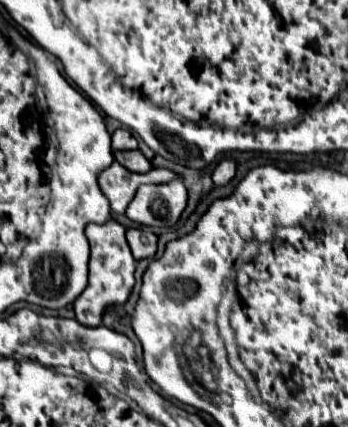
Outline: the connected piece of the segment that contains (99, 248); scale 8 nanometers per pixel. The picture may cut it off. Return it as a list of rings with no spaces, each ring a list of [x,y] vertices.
[[[109,219],[103,225],[95,225],[95,223],[87,225],[85,235],[91,243],[89,285],[73,303],[75,305],[75,319],[85,327],[99,327],[105,307],[127,301],[127,297],[135,285],[135,277],[133,277],[135,259],[131,255],[127,241],[125,241],[125,227],[115,219]]]

